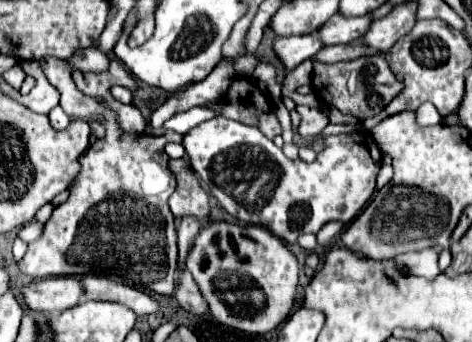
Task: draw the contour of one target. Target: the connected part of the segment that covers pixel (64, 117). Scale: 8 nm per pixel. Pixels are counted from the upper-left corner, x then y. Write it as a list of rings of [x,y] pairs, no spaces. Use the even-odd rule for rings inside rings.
[[[55,107],[55,109],[49,113],[49,119],[51,119],[51,125],[53,125],[55,129],[65,129],[65,127],[69,125],[69,121],[71,121],[71,117],[69,117],[61,107]]]

